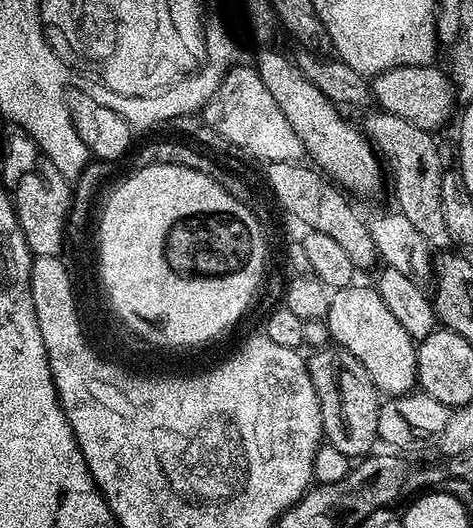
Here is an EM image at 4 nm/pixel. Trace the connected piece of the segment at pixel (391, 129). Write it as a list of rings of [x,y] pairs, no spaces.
[[[380,109],[374,110],[374,112],[374,115],[366,117],[365,123],[363,122],[363,130],[365,138],[373,144],[374,151],[383,160],[388,178],[389,175],[393,178],[393,195],[397,198],[396,210],[401,211],[403,217],[407,217],[407,221],[411,221],[411,225],[415,225],[415,229],[419,229],[419,233],[423,233],[430,248],[448,248],[451,240],[447,225],[443,225],[443,197],[439,197],[439,185],[443,181],[445,171],[443,166],[441,167],[441,155],[437,152],[437,143],[433,140],[436,138],[430,132],[419,129],[419,125],[411,125],[411,121],[403,121],[403,117]]]

